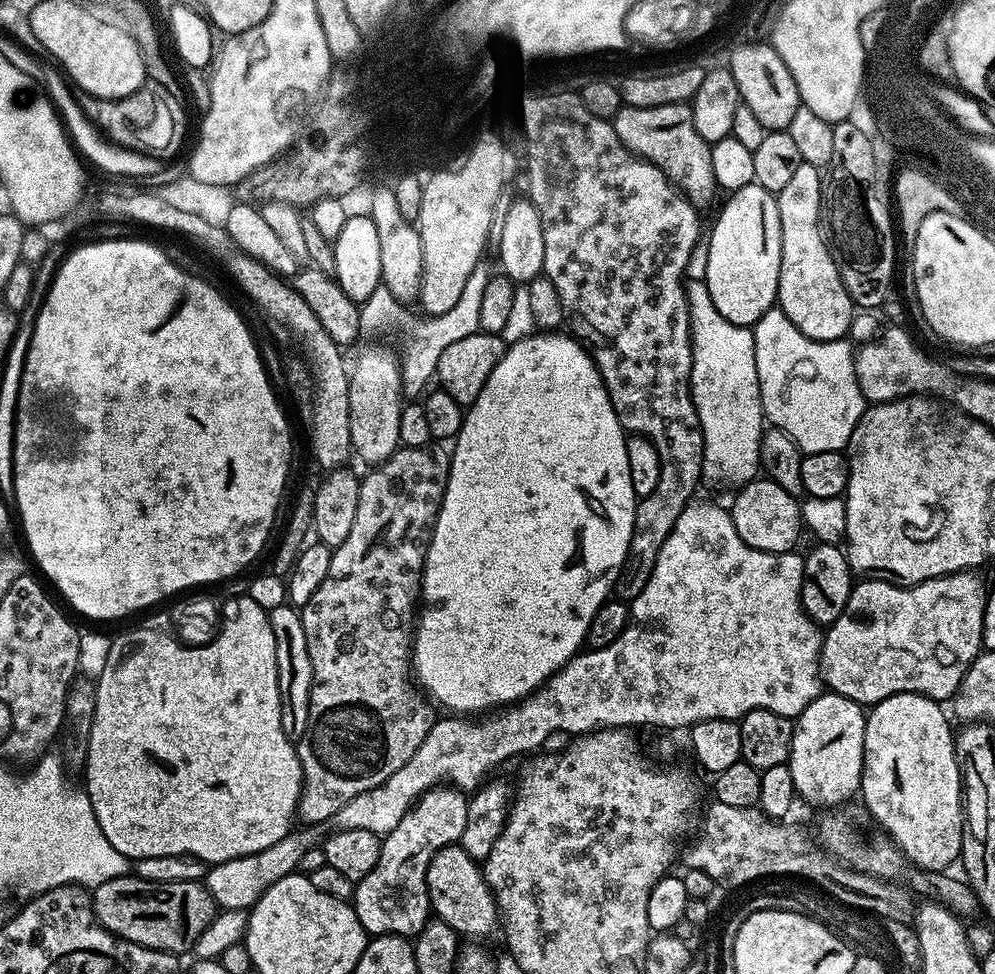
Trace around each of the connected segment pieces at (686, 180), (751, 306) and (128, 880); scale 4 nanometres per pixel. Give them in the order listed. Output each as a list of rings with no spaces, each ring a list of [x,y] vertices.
[[[687,103],[649,108],[624,104],[611,117],[610,123],[621,142],[634,155],[661,168],[693,204],[703,206],[718,195],[711,147],[702,134],[694,130],[694,114]]]
[[[754,182],[727,197],[708,240],[708,261],[702,279],[726,322],[740,327],[757,324],[778,300],[782,226],[777,197]]]
[[[135,874],[110,878],[110,882],[102,882],[91,893],[92,911],[96,914],[96,921],[108,932],[120,936],[124,940],[134,942],[143,948],[153,948],[159,952],[181,954],[193,947],[196,939],[210,926],[210,922],[218,911],[218,906],[212,901],[201,881],[170,881],[159,884],[154,881],[144,881]]]

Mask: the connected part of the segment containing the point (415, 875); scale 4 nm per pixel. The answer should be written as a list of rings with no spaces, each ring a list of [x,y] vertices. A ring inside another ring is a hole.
[[[448,786],[432,788],[417,800],[416,804],[390,830],[380,841],[380,853],[378,854],[378,866],[366,874],[366,878],[355,881],[354,884],[354,907],[358,914],[358,922],[373,936],[402,936],[415,938],[430,919],[430,905],[428,902],[428,883],[426,874],[434,854],[438,850],[453,847],[462,838],[466,830],[466,810],[468,809],[469,797],[463,791],[452,789]]]

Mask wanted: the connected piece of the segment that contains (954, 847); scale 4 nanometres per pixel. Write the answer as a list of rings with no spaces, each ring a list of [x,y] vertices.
[[[903,692],[902,694],[898,694],[897,696],[891,696],[890,698],[886,698],[882,701],[882,703],[875,705],[867,713],[866,719],[864,721],[864,770],[860,773],[860,790],[859,795],[861,797],[864,796],[864,800],[862,800],[863,807],[868,809],[869,814],[874,817],[877,824],[880,825],[881,828],[884,829],[885,832],[888,833],[889,836],[892,837],[892,841],[898,845],[900,849],[904,852],[905,856],[908,857],[911,863],[915,864],[917,868],[925,868],[927,872],[942,872],[948,869],[951,869],[951,864],[961,859],[962,853],[964,851],[964,830],[966,827],[966,808],[965,805],[962,803],[962,764],[961,761],[958,759],[956,755],[956,741],[954,739],[954,730],[952,732],[952,728],[948,725],[949,717],[946,715],[944,717],[944,712],[939,703],[937,701],[931,700],[928,696],[919,696],[918,694],[914,694],[913,692]]]

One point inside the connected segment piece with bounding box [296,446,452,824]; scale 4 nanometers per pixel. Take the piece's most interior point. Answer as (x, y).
(359, 624)

